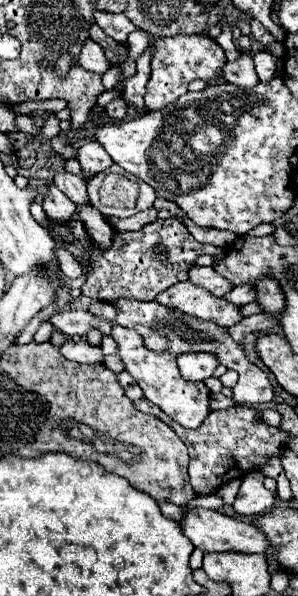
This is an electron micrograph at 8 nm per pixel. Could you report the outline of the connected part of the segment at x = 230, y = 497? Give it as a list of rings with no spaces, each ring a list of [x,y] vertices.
[[[241,478],[237,480],[229,480],[229,484],[223,484],[217,492],[217,496],[221,496],[225,500],[225,504],[233,504],[237,492],[239,492],[239,486],[241,486]]]

